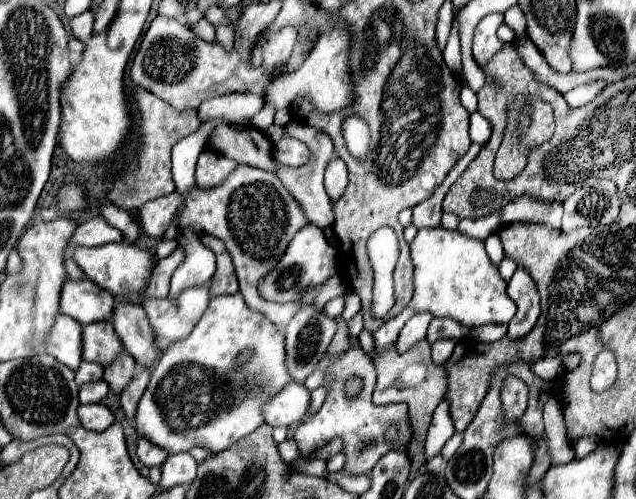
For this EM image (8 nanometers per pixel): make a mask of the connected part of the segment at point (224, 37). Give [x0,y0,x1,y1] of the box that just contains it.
[214,24,234,50]

